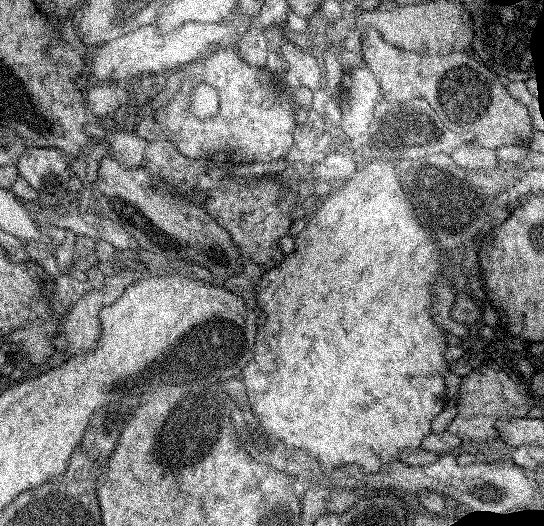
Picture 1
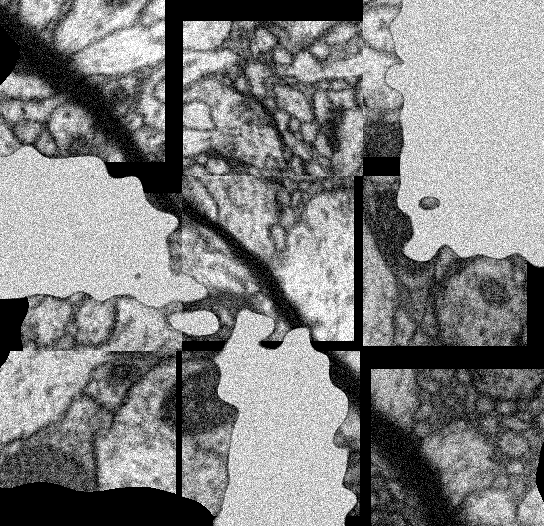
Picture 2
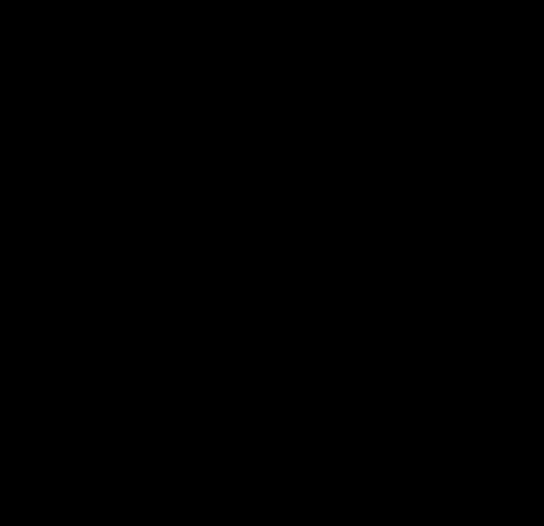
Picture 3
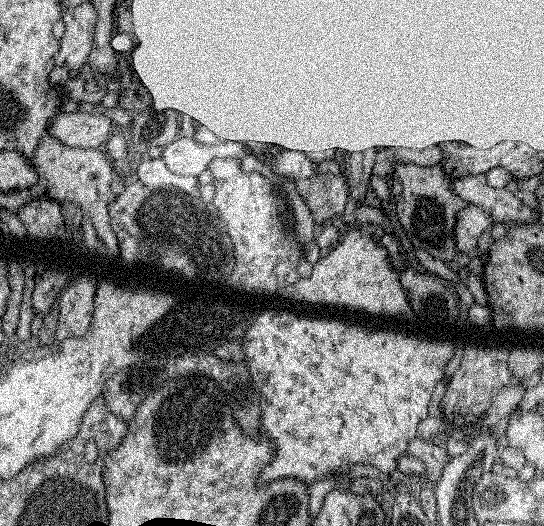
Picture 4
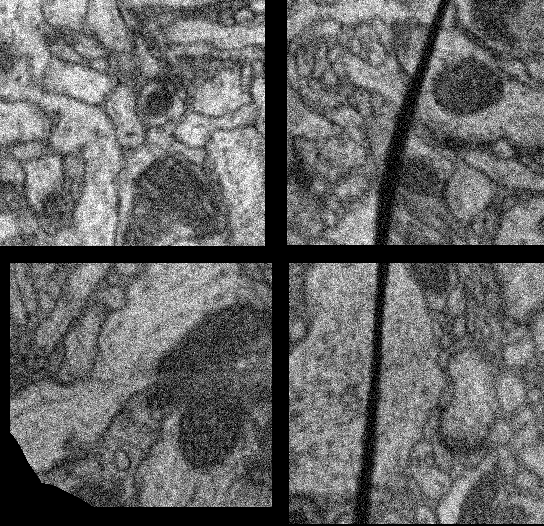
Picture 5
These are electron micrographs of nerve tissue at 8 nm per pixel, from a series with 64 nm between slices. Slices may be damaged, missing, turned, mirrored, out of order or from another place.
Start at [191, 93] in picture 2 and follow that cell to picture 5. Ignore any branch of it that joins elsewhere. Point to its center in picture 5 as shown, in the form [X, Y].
[220, 95]

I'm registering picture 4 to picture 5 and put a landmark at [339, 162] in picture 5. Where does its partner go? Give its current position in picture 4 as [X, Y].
[325, 211]

